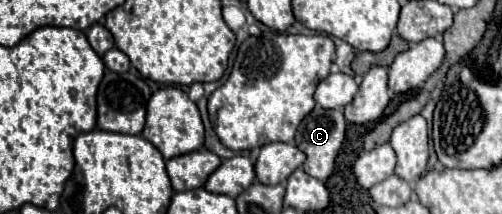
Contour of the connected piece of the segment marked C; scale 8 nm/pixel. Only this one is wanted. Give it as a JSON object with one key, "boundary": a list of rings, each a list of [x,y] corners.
{"boundary":[[[315,106],[299,124],[295,144],[307,154],[303,164],[309,176],[325,182],[335,168],[335,158],[345,140],[345,118],[341,110]]]}

